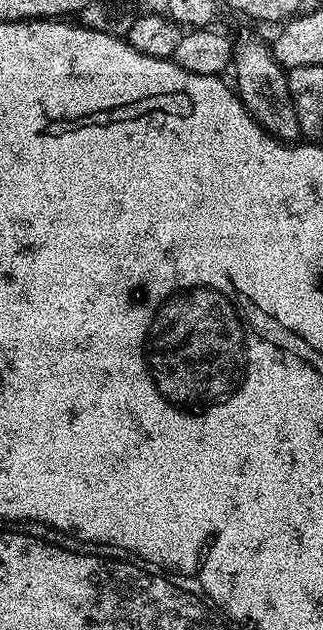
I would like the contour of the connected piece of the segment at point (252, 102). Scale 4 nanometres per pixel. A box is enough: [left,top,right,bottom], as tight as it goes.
[234,33,302,142]

